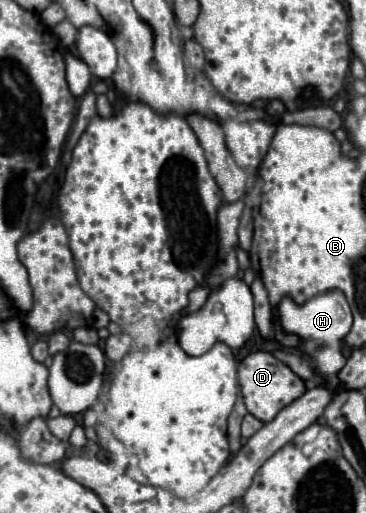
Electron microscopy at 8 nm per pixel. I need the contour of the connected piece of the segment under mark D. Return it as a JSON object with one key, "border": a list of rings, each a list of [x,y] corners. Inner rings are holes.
{"border":[[[266,351],[250,353],[248,357],[244,357],[240,361],[238,383],[240,383],[240,391],[242,391],[248,413],[252,413],[256,419],[260,419],[264,423],[272,421],[282,407],[286,407],[288,403],[292,403],[306,391],[304,381],[296,373],[292,373],[292,369],[288,365],[284,365],[272,353],[266,353]]]}

